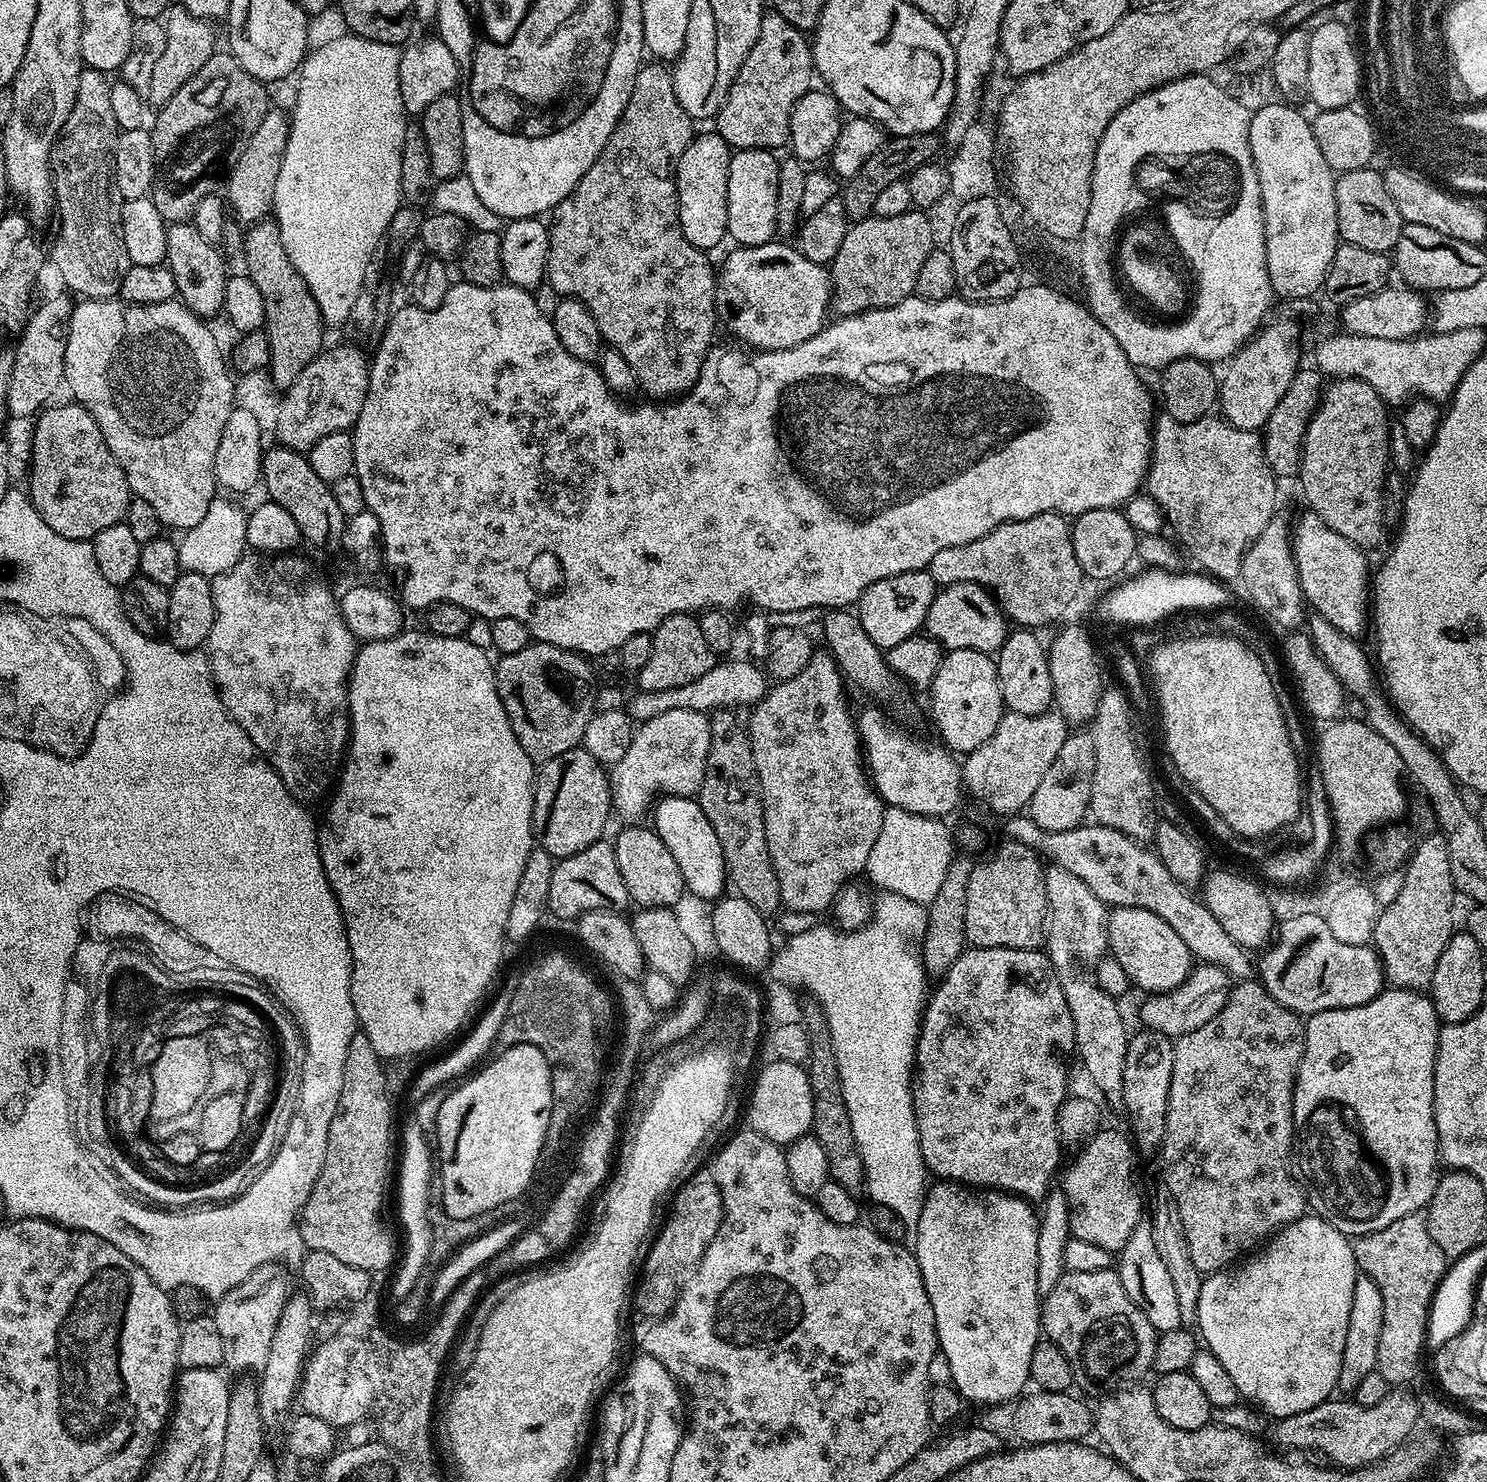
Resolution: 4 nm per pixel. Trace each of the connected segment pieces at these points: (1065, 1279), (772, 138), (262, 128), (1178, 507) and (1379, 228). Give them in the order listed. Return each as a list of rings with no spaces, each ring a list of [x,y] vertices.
[[[1107,1268],[1078,1274],[1065,1272],[1062,1278],[1042,1300],[1042,1332],[1049,1340],[1053,1340],[1066,1354],[1072,1367],[1072,1378],[1075,1387],[1085,1388],[1088,1392],[1111,1394],[1125,1386],[1135,1385],[1147,1372],[1153,1371],[1154,1350],[1156,1349],[1157,1331],[1152,1323],[1134,1306],[1130,1294],[1126,1294],[1126,1286],[1122,1286],[1119,1271]]]
[[[765,11],[762,26],[750,54],[742,62],[720,111],[714,117],[714,131],[729,148],[766,148],[780,150],[788,144],[790,110],[794,102],[813,87],[812,46],[801,29],[790,26],[782,14]]]
[[[270,110],[258,122],[258,130],[250,134],[242,154],[232,165],[232,171],[227,173],[226,204],[244,226],[251,226],[265,219],[272,212],[274,186],[278,182],[278,170],[282,170],[282,158],[286,154],[286,142],[290,138],[290,120],[276,110]]]
[[[1160,414],[1155,417],[1152,425],[1152,460],[1148,464],[1148,475],[1146,477],[1146,492],[1151,496],[1152,501],[1160,507],[1160,511],[1164,514],[1167,527],[1176,531],[1175,539],[1184,543],[1184,548],[1201,564],[1199,566],[1207,575],[1215,577],[1223,582],[1236,582],[1240,580],[1240,571],[1242,570],[1242,562],[1244,554],[1248,551],[1250,545],[1262,534],[1262,530],[1266,530],[1266,526],[1271,522],[1272,517],[1277,515],[1276,508],[1276,484],[1278,477],[1270,470],[1270,466],[1266,462],[1266,454],[1264,453],[1263,439],[1257,433],[1250,430],[1238,430],[1233,424],[1229,424],[1223,418],[1217,418],[1215,415],[1209,414],[1203,416],[1198,422],[1190,422],[1183,424],[1174,418],[1170,418],[1166,414]]]
[[[1366,167],[1349,172],[1341,172],[1335,177],[1336,225],[1340,231],[1339,239],[1346,244],[1362,246],[1362,250],[1391,253],[1396,247],[1405,222],[1394,206],[1390,190],[1386,190],[1383,175]]]

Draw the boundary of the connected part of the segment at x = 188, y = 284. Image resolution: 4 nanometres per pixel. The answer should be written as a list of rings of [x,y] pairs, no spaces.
[[[172,222],[168,224],[166,234],[166,264],[171,268],[176,283],[176,296],[201,318],[209,318],[219,313],[226,298],[226,282],[229,269],[224,269],[224,256],[217,245],[206,242],[202,234],[190,222]]]

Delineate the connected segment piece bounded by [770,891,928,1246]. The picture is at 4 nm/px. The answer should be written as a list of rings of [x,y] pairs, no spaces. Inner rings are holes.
[[[881,891],[878,896],[871,905],[868,923],[844,938],[848,940],[832,940],[833,929],[824,924],[794,933],[771,957],[770,976],[793,989],[806,988],[807,995],[824,1008],[837,1058],[842,1095],[849,1111],[854,1140],[865,1164],[866,1195],[874,1203],[889,1208],[904,1223],[903,1243],[912,1246],[918,1238],[918,1218],[926,1199],[926,1169],[920,1149],[920,1131],[916,1125],[916,1105],[912,1102],[916,1039],[920,1036],[920,1021],[926,1003],[926,973],[920,963],[920,953],[911,940],[912,936],[919,937],[923,933],[928,925],[928,913],[925,905],[900,894]]]

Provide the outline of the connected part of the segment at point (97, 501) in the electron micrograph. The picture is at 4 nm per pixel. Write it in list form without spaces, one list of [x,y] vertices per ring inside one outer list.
[[[56,404],[45,407],[35,417],[36,429],[32,432],[32,477],[28,480],[27,495],[44,520],[53,536],[61,536],[69,542],[91,542],[95,536],[102,534],[106,526],[121,523],[128,515],[130,493],[126,474],[122,466],[110,454],[98,422],[80,404]]]

